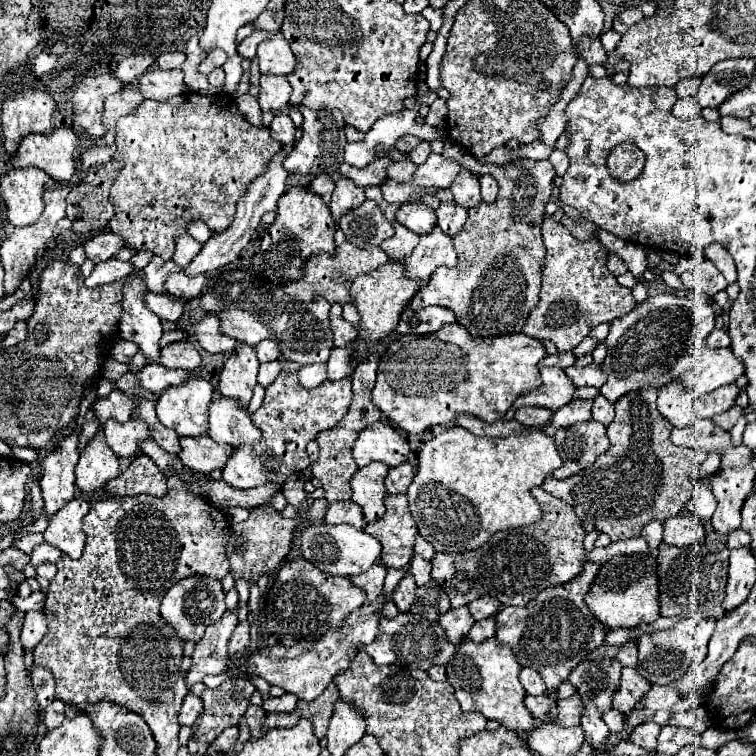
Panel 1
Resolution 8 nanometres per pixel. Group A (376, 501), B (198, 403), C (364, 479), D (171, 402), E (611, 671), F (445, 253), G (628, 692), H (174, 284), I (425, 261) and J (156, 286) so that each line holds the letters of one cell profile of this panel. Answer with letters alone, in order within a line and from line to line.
A C
B D
E
F I
G
H
J

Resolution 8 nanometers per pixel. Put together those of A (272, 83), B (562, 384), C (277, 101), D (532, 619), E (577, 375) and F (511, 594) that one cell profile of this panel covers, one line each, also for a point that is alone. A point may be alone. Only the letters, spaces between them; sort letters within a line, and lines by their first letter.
A C
B
D
E
F

